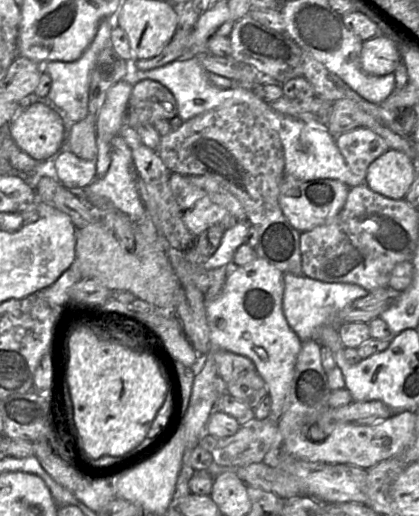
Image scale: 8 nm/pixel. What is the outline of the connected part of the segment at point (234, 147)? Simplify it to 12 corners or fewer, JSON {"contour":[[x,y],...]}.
{"contour":[[245,104],[160,139],[170,172],[213,177],[258,232],[257,256],[302,273],[279,205],[278,133]]}

